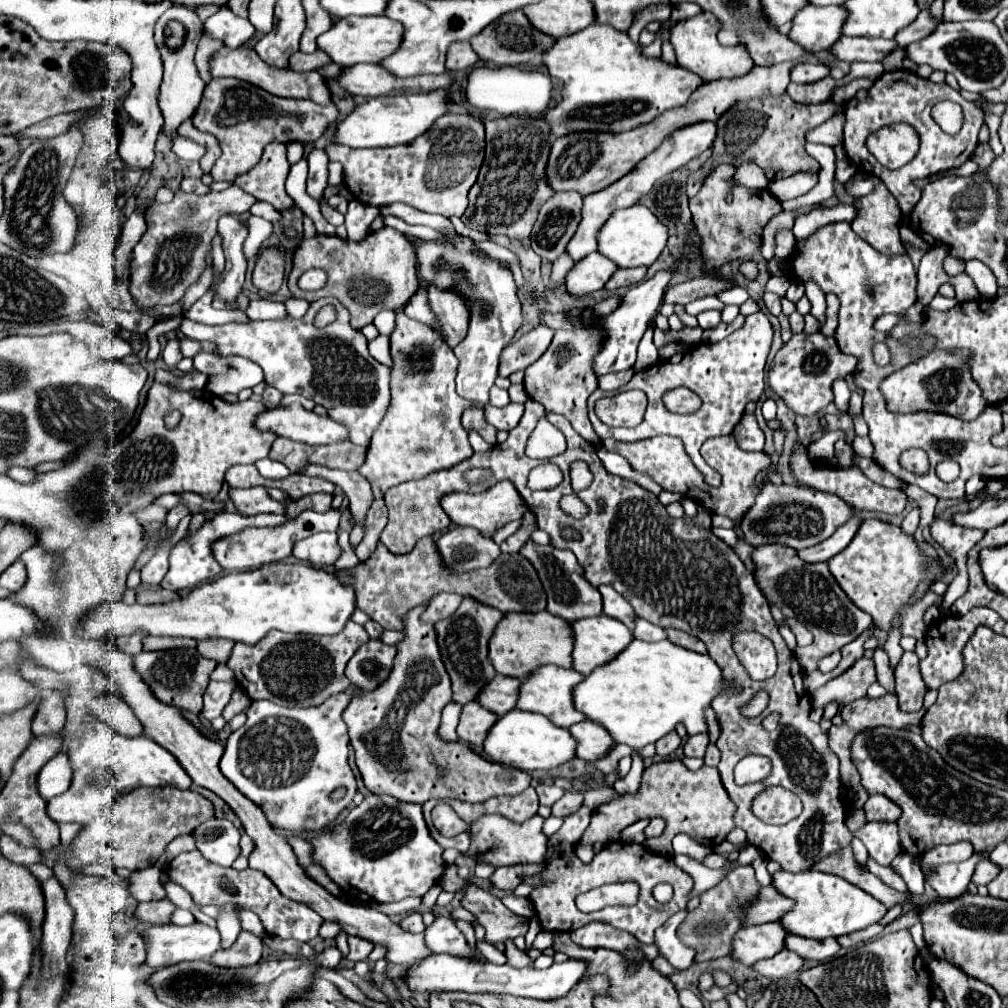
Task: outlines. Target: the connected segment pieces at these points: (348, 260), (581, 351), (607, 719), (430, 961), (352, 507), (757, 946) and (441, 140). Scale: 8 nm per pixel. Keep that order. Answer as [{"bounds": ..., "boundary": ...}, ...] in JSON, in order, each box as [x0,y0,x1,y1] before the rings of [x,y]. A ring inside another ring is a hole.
[{"bounds":[287,227,419,329],"boundary":[[[383,227],[379,231],[369,233],[361,241],[329,237],[329,235],[315,235],[309,239],[301,239],[293,253],[293,267],[287,277],[287,285],[293,297],[315,301],[319,297],[337,297],[345,309],[351,313],[351,325],[361,329],[363,325],[371,323],[375,315],[383,309],[399,311],[403,309],[409,299],[419,289],[417,267],[415,267],[415,251],[411,243],[395,229]],[[309,269],[325,269],[327,285],[319,291],[303,291],[299,289],[299,277]]]},{"bounds":[523,329,601,445],"boundary":[[[577,329],[577,331],[555,331],[553,343],[543,353],[539,361],[535,361],[529,369],[525,369],[523,387],[529,398],[539,401],[547,413],[565,415],[573,429],[593,445],[601,445],[601,439],[593,433],[591,421],[587,417],[587,399],[597,389],[597,377],[591,369],[593,353],[597,353],[601,341],[601,333],[597,329]]]},{"bounds":[573,639,733,793],"boundary":[[[633,639],[619,655],[593,669],[573,687],[573,705],[587,719],[605,727],[613,741],[627,743],[633,749],[629,775],[613,785],[617,793],[633,793],[645,769],[639,751],[675,729],[679,721],[685,723],[689,735],[707,733],[709,727],[703,709],[709,707],[711,699],[723,689],[733,691],[729,685],[723,685],[721,669],[709,655],[689,651],[671,641],[645,643]]]},{"bounds":[407,955,587,999],"boundary":[[[431,955],[425,961],[407,969],[407,983],[415,991],[467,991],[467,993],[509,993],[519,997],[533,997],[533,999],[557,999],[567,995],[587,973],[587,961],[581,959],[567,959],[563,963],[553,963],[549,969],[513,969],[509,965],[493,965],[485,963],[471,963],[461,961],[449,955]]]},{"bounds":[299,465,373,547],"boundary":[[[307,465],[305,469],[301,469],[299,473],[309,475],[309,477],[323,477],[329,479],[331,483],[335,483],[343,495],[349,501],[349,511],[357,517],[359,525],[351,531],[351,545],[357,547],[361,537],[363,537],[363,517],[367,513],[367,509],[373,503],[373,495],[371,495],[371,485],[357,473],[357,471],[333,471],[329,467],[323,465]]]},{"bounds":[729,921,785,965],"boundary":[[[779,921],[741,927],[731,941],[729,957],[743,965],[753,965],[759,959],[773,957],[777,951],[781,951],[783,939],[785,939],[785,929]]]},{"bounds":[325,113,485,217],"boundary":[[[445,113],[409,145],[345,149],[343,145],[330,144],[325,153],[331,161],[343,165],[345,187],[365,205],[383,207],[401,201],[427,213],[461,217],[467,207],[467,193],[477,179],[485,155],[485,129],[479,119],[467,113]]]}]

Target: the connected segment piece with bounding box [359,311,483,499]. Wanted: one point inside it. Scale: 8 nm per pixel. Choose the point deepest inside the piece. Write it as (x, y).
(421, 433)

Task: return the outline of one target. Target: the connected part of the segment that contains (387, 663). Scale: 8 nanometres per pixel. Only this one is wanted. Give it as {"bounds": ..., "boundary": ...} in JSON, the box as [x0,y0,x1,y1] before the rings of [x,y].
{"bounds":[347,639,395,689],"boundary":[[[371,639],[361,645],[361,649],[357,649],[355,657],[349,661],[347,677],[361,689],[375,689],[389,675],[395,653],[395,647]]]}

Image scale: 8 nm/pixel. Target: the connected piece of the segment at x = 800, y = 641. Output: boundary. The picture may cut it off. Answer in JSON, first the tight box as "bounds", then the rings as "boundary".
{"bounds":[785,619,813,647],"boundary":[[[785,619],[785,623],[787,623],[787,625],[791,627],[791,631],[795,633],[797,645],[805,647],[805,645],[811,645],[811,643],[813,643],[813,635],[809,633],[809,629],[807,629],[803,623],[799,623],[797,619]]]}

